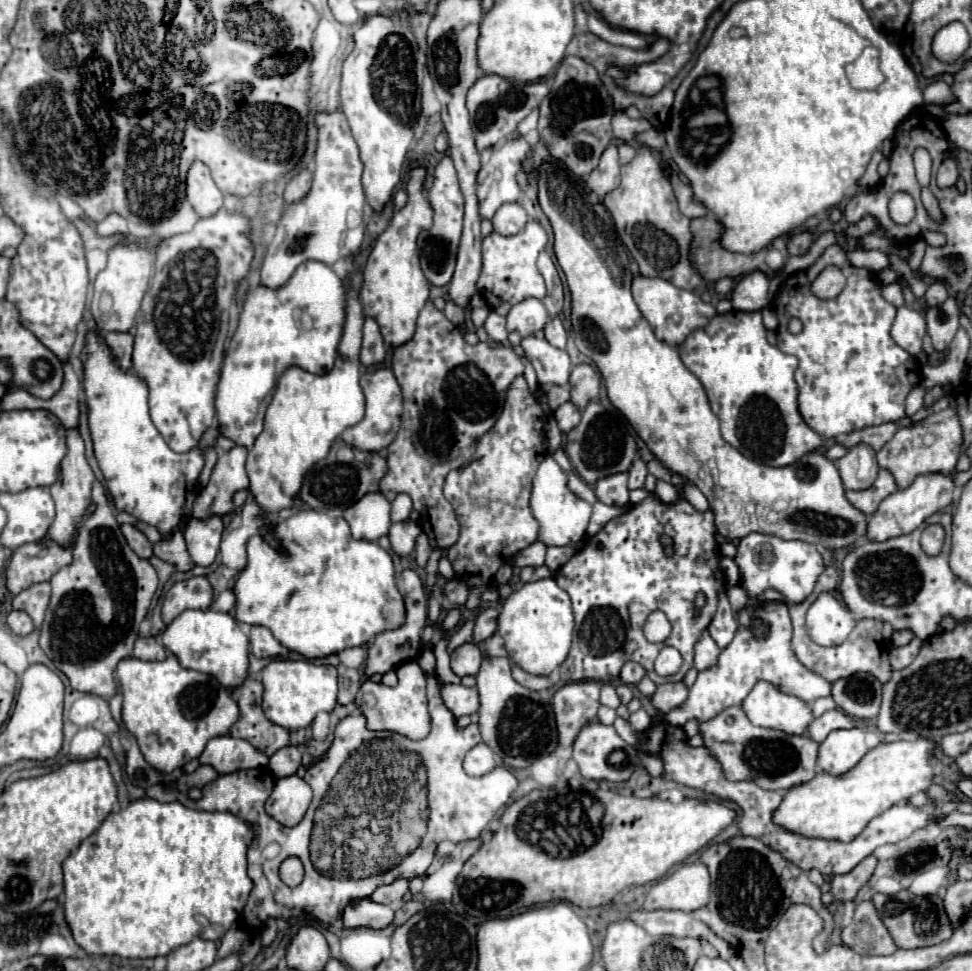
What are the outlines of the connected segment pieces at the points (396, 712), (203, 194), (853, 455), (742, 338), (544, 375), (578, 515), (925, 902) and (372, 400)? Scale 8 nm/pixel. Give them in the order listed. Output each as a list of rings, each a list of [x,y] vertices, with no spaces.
[[[404,663],[398,667],[398,685],[386,687],[374,681],[364,681],[360,687],[362,703],[360,711],[366,717],[370,731],[394,731],[408,739],[424,739],[430,731],[430,717],[426,707],[426,675],[418,663]]]
[[[200,161],[192,163],[186,177],[186,201],[200,217],[210,217],[222,207],[222,191],[212,181],[208,167]]]
[[[856,445],[848,449],[848,453],[836,461],[836,467],[840,471],[844,487],[854,491],[868,489],[878,475],[874,451],[868,445]]]
[[[760,311],[716,315],[706,327],[692,331],[678,345],[678,353],[682,363],[704,385],[710,407],[720,419],[722,439],[744,457],[762,465],[784,467],[820,447],[822,437],[804,423],[798,411],[798,387],[794,381],[798,359],[766,341]]]
[[[528,335],[522,339],[526,359],[532,363],[540,385],[568,385],[572,363],[566,351],[552,347],[540,335]]]
[[[546,457],[534,475],[530,509],[540,525],[538,541],[544,543],[546,547],[564,547],[564,545],[578,543],[586,535],[588,519],[592,513],[592,505],[586,503],[584,499],[576,497],[568,489],[568,475],[560,469],[560,465],[552,457]]]
[[[874,893],[872,903],[880,915],[880,919],[884,921],[884,925],[888,927],[892,939],[896,941],[898,947],[902,949],[914,949],[914,947],[926,947],[926,945],[936,945],[946,941],[952,935],[952,923],[942,907],[942,899],[932,895],[932,897],[924,897],[918,903],[904,903],[896,897],[888,897],[882,893]]]
[[[390,369],[364,371],[360,385],[366,395],[366,415],[360,423],[344,429],[342,439],[360,451],[380,451],[392,443],[392,439],[396,437],[396,433],[400,429],[400,417],[402,417],[400,385],[396,383],[396,377],[392,375]]]

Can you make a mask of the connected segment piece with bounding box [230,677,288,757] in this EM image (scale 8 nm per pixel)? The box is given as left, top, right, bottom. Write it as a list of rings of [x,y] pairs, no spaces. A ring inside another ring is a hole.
[[[246,677],[246,681],[240,687],[234,687],[230,695],[232,699],[236,699],[240,707],[240,717],[230,729],[232,737],[250,741],[258,751],[266,753],[268,757],[288,745],[288,729],[266,719],[260,707],[260,701],[262,701],[260,681]]]

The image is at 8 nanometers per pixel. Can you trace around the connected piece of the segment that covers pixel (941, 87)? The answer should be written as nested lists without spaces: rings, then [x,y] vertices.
[[[934,79],[930,85],[924,87],[924,101],[930,105],[946,105],[954,97],[950,93],[950,87],[942,79]]]

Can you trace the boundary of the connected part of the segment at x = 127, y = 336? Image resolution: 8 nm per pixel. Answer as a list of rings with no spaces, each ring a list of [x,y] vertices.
[[[106,331],[104,339],[108,343],[108,347],[112,349],[116,361],[120,363],[120,367],[124,371],[132,369],[132,345],[134,345],[134,337],[130,331],[126,333],[114,333],[114,331]]]

